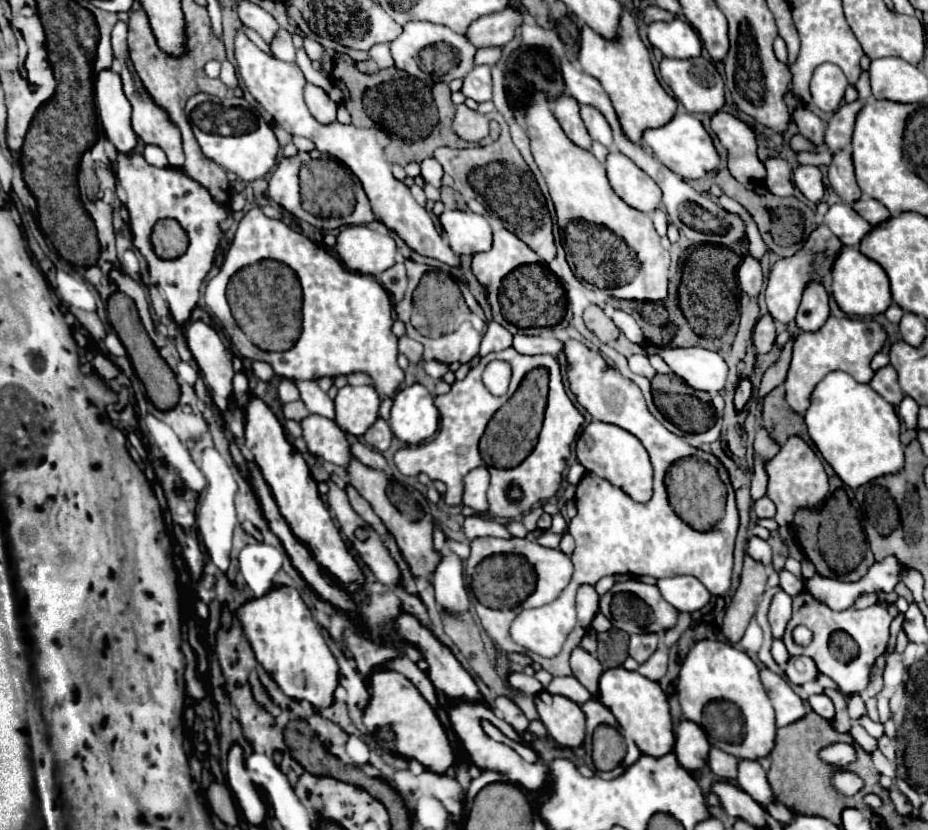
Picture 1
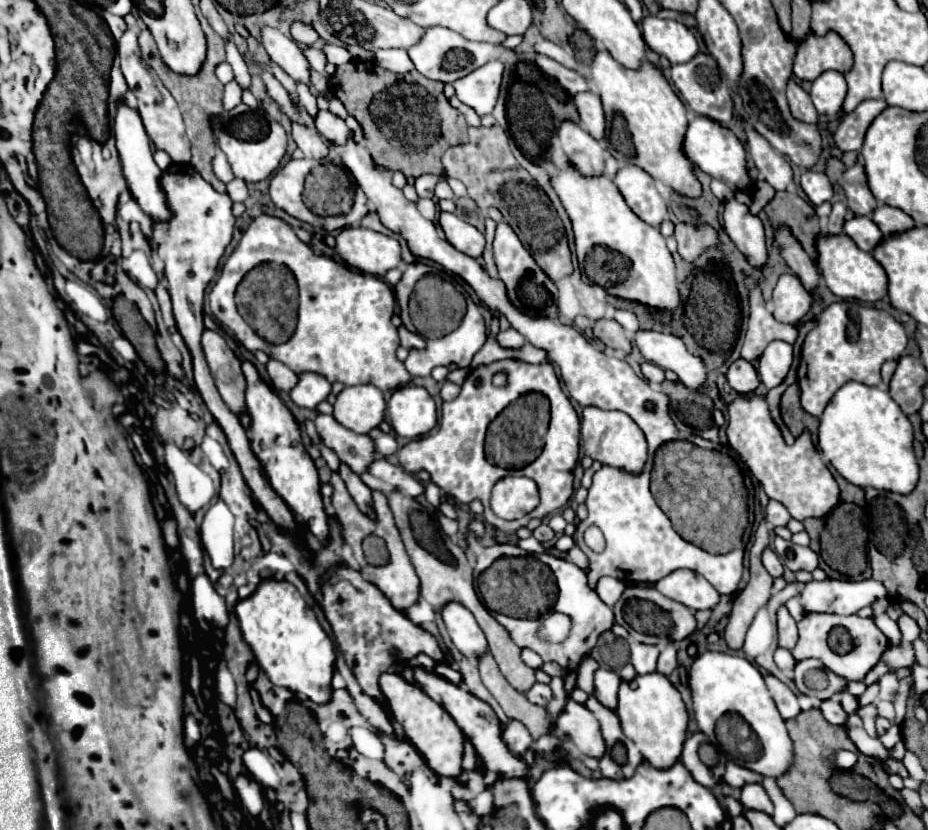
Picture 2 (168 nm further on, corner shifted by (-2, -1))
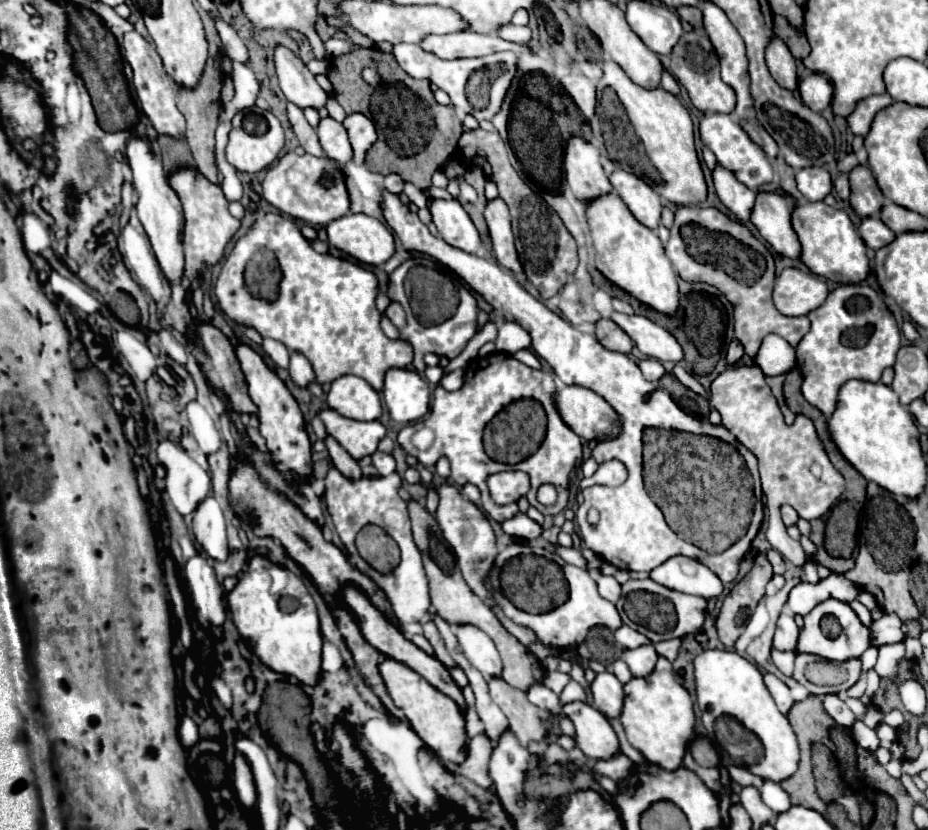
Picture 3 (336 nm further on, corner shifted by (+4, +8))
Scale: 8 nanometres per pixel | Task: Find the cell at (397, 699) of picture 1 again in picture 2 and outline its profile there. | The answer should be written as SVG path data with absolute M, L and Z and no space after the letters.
M382 673L380 675L380 689L386 697L388 709L392 717L404 727L406 739L416 747L416 751L426 759L428 767L442 775L442 777L458 777L462 773L462 749L464 749L464 735L460 727L432 701L420 687L404 681L402 675L396 673Z

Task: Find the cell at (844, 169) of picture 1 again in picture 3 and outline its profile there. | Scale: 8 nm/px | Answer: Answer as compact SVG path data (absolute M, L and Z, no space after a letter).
M856 166L850 174L850 204L860 218L876 216L884 206L884 194L876 184L874 174L866 166Z

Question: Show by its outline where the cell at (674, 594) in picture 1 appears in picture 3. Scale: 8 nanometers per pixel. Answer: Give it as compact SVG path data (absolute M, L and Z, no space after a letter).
M686 556L666 560L650 572L650 578L670 590L696 594L702 598L718 598L724 590L724 584L710 568Z

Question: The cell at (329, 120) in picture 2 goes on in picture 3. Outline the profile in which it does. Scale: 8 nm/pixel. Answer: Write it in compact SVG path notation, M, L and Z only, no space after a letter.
M322 118L318 126L318 138L324 148L324 154L338 164L348 164L352 160L352 146L344 126L332 118Z

